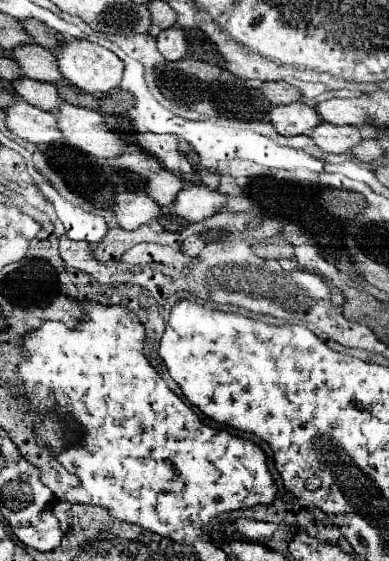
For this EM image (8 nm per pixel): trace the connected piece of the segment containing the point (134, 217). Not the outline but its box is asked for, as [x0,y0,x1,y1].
[110,192,162,230]

